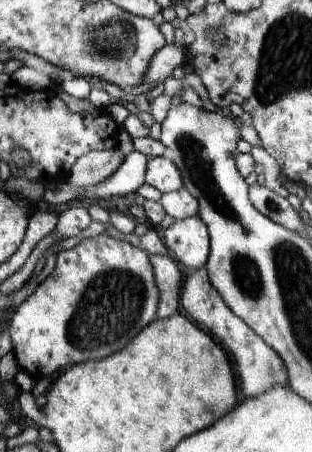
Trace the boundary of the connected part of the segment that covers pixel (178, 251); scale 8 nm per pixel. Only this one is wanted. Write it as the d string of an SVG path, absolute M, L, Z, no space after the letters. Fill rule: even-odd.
M198 217L176 220L164 230L164 243L173 252L175 261L189 271L203 269L209 256L209 235L206 224Z

